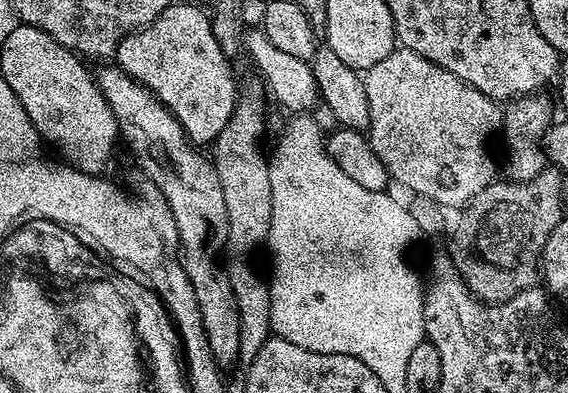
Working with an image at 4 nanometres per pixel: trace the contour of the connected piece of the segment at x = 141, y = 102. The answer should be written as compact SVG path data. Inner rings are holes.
M117 65L100 67L103 68L97 71L97 82L109 109L113 109L122 142L127 142L140 169L173 213L179 234L178 246L184 255L181 259L183 274L195 291L203 332L207 334L207 344L215 362L220 368L234 368L241 349L241 317L221 258L227 245L229 213L225 213L225 196L215 164L199 152L202 150L187 138L183 126L147 87L130 79Z

